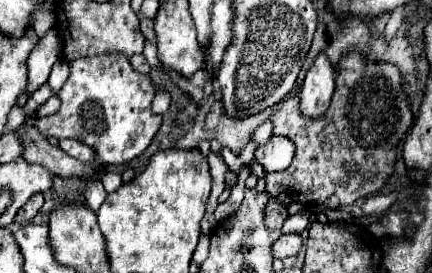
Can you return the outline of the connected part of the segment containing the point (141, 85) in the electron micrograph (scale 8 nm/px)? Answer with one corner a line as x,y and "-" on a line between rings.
100,54
96,58
78,58
76,62
70,62
70,76
66,84
60,88
58,98
62,100
60,110
54,116
48,118
38,118
36,126
44,136
56,136
60,138
76,138
84,144
88,144
100,162
110,164
110,166
120,166
128,164
134,158
138,158
152,142
156,136
162,116
154,116
150,112
150,104
154,98
154,86
148,76
138,74
132,70
128,58
122,54

